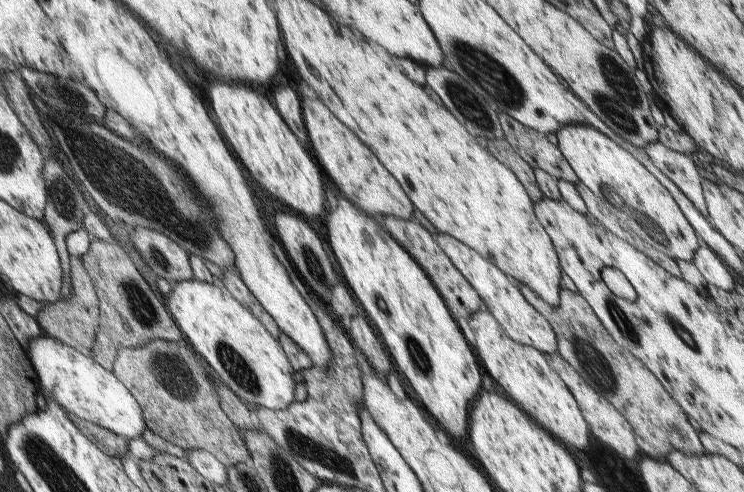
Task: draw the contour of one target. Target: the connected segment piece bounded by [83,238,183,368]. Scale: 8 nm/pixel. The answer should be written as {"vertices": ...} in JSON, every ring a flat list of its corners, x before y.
{"vertices":[[93,238,87,254,83,256,83,264,99,300,99,332,95,332,95,344,91,346,91,358,99,366,111,368,113,356,117,354,119,346,141,348,147,346,149,340,183,340,181,330,177,328,165,306,159,302,159,298,155,298,147,280,143,280,143,276,117,240,107,242]]}

